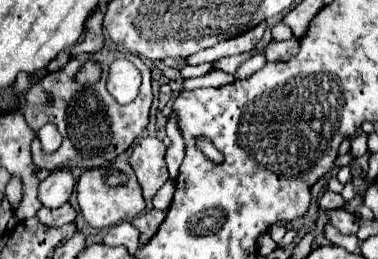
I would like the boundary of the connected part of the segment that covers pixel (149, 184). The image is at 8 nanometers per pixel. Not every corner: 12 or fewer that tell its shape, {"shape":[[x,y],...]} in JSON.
{"shape":[[145,137],[129,159],[147,203],[169,179],[163,141]]}

